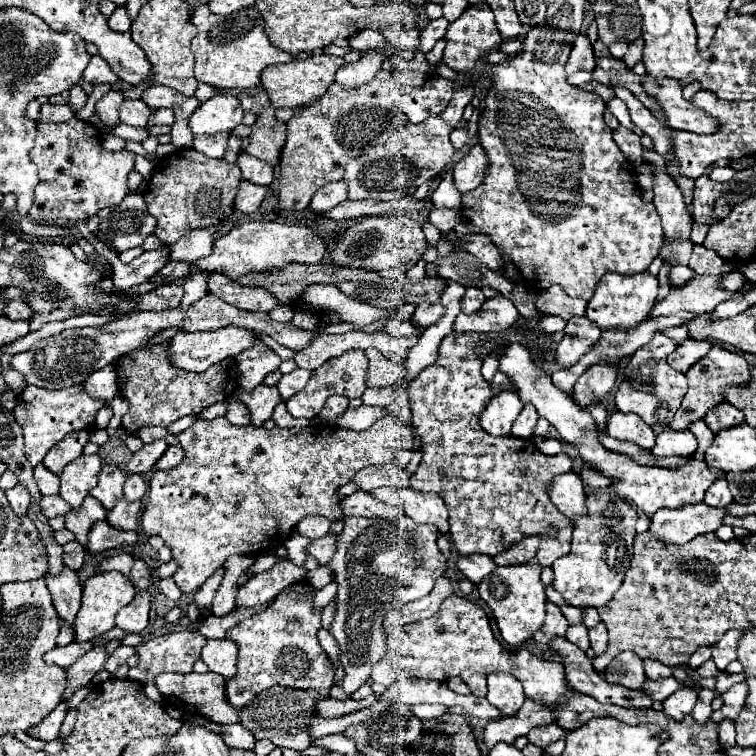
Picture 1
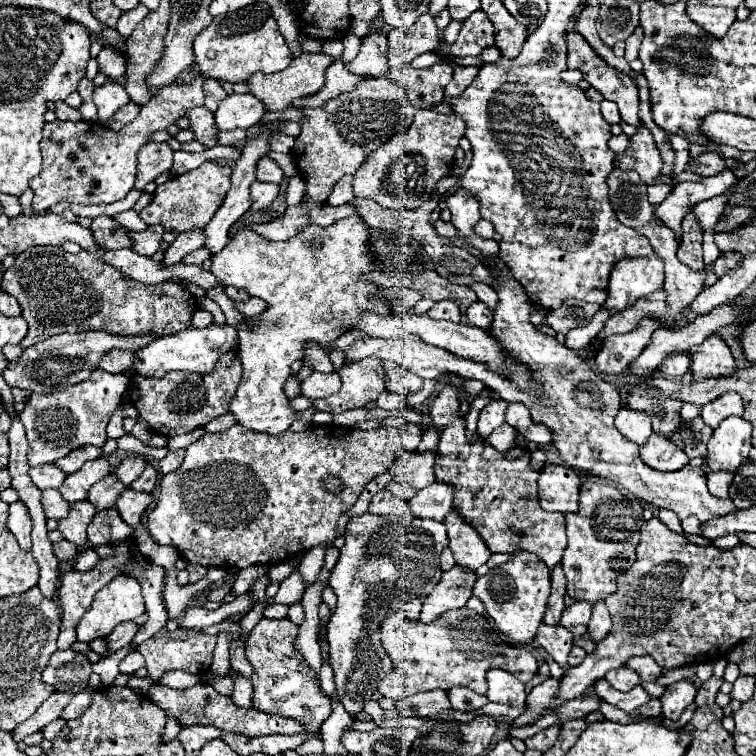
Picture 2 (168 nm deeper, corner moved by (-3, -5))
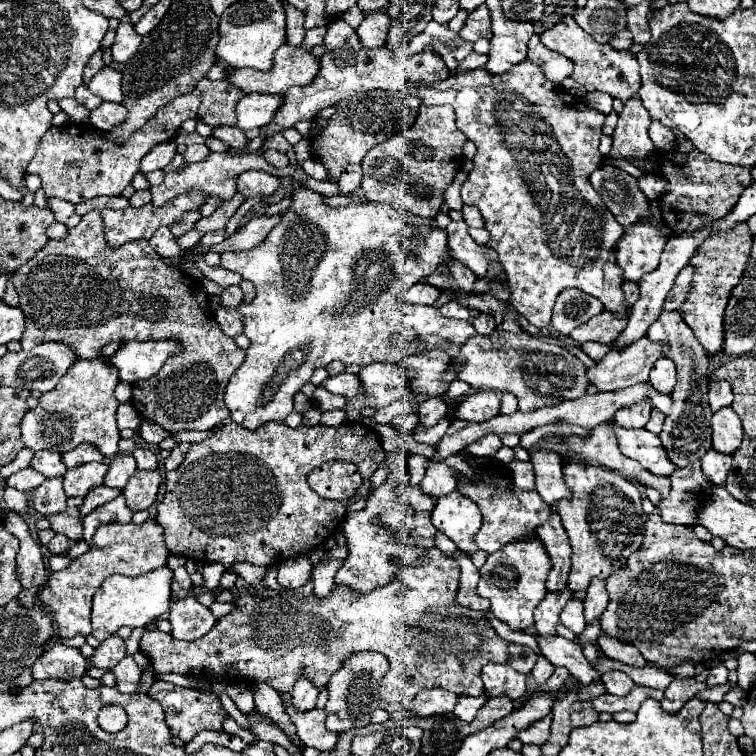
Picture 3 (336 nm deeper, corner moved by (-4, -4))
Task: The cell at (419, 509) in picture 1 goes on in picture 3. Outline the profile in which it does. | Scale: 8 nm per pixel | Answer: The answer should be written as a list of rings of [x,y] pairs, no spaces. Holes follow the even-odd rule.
[[[441,462],[429,464],[425,478],[421,480],[421,488],[429,496],[439,496],[441,492],[453,492],[457,488],[457,480],[459,480],[459,470],[449,468]]]

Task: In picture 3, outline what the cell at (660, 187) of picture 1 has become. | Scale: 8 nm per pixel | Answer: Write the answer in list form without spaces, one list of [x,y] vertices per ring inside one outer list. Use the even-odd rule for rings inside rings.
[[[631,96],[623,104],[623,110],[619,112],[619,122],[613,132],[611,158],[629,160],[631,156],[649,154],[647,150],[643,152],[643,148],[641,148],[641,146],[653,146],[653,142],[647,134],[649,124],[651,124],[651,116],[643,108],[639,96]]]

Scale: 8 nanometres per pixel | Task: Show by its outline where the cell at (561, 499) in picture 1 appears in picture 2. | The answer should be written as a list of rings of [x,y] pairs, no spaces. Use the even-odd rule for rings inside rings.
[[[546,465],[538,479],[538,495],[544,511],[574,513],[580,493],[580,477],[574,469],[564,465]]]

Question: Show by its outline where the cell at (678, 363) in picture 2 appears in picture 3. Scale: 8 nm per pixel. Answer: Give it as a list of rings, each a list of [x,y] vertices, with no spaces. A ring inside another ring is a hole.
[[[659,358],[653,368],[651,368],[651,384],[659,394],[669,394],[675,386],[677,380],[677,372],[675,372],[675,364],[667,358]]]

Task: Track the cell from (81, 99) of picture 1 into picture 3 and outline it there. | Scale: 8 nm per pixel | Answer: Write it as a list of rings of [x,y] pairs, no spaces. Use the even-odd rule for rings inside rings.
[[[97,50],[97,52],[89,58],[89,62],[87,62],[87,66],[85,66],[85,72],[83,72],[83,82],[91,80],[91,76],[95,76],[95,74],[103,68],[103,60],[101,60],[101,56],[103,56],[103,52]]]

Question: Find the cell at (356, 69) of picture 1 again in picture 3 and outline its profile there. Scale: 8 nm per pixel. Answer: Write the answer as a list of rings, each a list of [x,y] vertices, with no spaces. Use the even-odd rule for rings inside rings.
[[[371,12],[357,28],[357,36],[365,48],[385,46],[389,30],[389,16],[385,12]]]

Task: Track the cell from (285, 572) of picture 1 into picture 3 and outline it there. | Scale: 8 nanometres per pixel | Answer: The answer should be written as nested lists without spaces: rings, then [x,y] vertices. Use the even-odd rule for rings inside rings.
[[[193,596],[181,598],[169,610],[171,636],[177,640],[197,640],[205,636],[217,622],[209,608],[201,606]]]

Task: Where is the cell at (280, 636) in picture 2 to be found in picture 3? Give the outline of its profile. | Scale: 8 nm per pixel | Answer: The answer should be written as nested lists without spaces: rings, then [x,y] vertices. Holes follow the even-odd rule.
[[[291,696],[283,698],[287,714],[291,716],[291,722],[297,726],[297,736],[305,746],[313,746],[319,752],[329,752],[337,744],[339,736],[327,732],[323,724],[323,710],[313,710],[313,712],[291,712]]]

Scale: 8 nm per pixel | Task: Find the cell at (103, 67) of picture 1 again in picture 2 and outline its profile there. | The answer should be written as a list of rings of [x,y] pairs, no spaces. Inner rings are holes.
[[[102,49],[96,61],[98,71],[104,73],[110,81],[116,81],[126,73],[126,59],[122,57],[122,53],[110,53],[110,49]]]

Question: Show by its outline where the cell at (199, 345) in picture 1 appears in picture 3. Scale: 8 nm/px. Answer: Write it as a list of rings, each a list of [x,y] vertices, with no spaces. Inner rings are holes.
[[[129,340],[123,342],[121,348],[107,362],[119,370],[119,378],[123,382],[133,384],[137,380],[155,376],[155,372],[159,372],[159,368],[165,364],[167,356],[175,352],[179,352],[179,342]]]

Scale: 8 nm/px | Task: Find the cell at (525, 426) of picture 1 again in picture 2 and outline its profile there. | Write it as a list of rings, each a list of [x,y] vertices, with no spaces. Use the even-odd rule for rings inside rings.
[[[502,425],[502,429],[496,429],[486,441],[490,441],[490,445],[494,445],[496,449],[504,449],[508,451],[510,447],[514,447],[518,443],[518,429],[512,425]]]

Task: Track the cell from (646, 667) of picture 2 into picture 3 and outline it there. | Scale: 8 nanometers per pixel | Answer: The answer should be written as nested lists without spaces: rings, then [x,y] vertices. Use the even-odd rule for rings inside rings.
[[[599,634],[597,638],[599,642],[599,648],[605,656],[613,658],[613,660],[619,660],[619,662],[625,662],[625,664],[631,664],[631,666],[645,666],[647,660],[639,654],[639,650],[633,646],[633,644],[625,644],[625,642],[619,642],[607,634]]]

